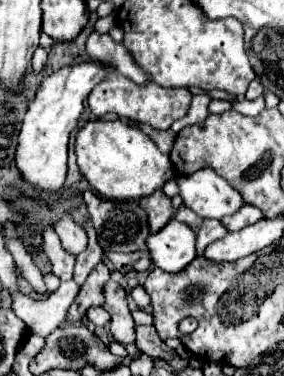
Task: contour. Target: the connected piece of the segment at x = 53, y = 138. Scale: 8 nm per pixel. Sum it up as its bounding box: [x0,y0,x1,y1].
[16,62,110,194]

